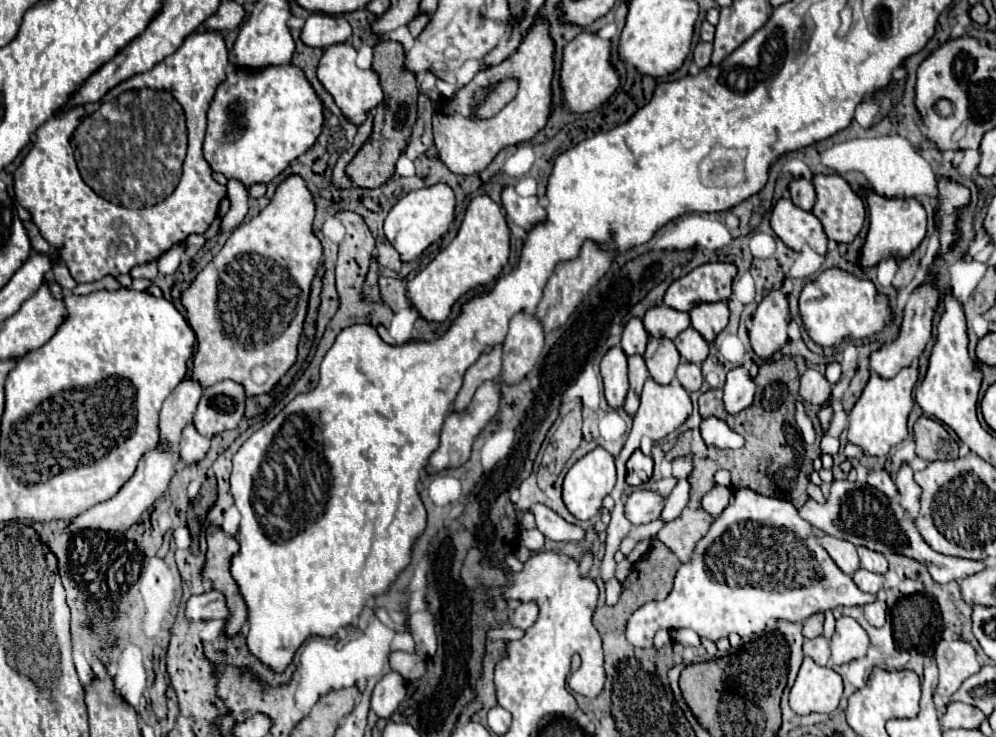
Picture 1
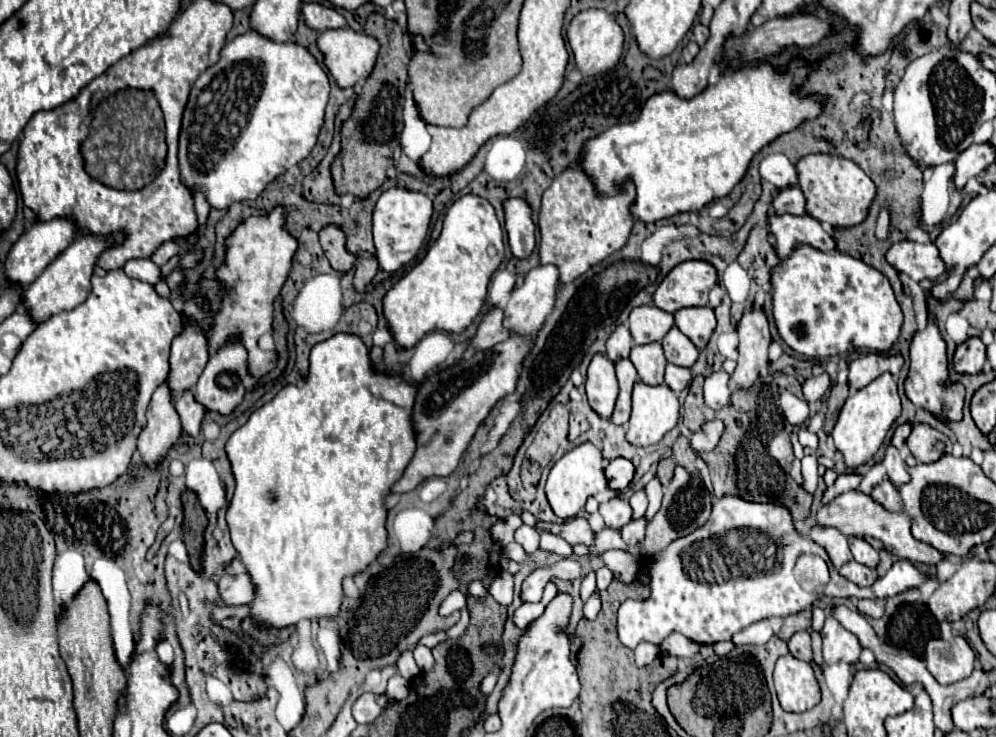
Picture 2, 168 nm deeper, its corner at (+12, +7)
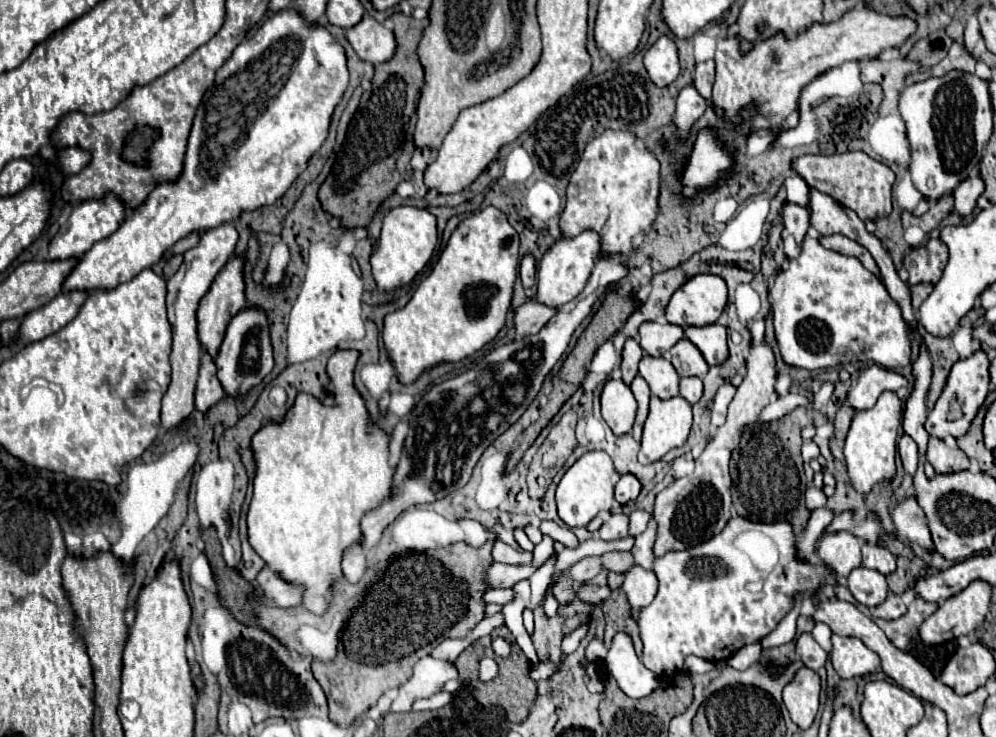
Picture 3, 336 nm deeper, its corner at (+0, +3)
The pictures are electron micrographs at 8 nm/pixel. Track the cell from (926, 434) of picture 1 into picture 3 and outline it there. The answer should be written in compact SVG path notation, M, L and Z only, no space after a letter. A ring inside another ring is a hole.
M929 439L929 449L927 449L927 461L933 465L935 473L947 475L947 473L957 473L969 469L969 459L961 449L951 449L943 439Z

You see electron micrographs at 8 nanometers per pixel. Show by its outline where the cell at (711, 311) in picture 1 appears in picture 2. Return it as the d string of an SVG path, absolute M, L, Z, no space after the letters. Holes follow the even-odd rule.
M683 307L675 313L675 325L695 343L697 349L703 349L715 329L715 313L711 307Z

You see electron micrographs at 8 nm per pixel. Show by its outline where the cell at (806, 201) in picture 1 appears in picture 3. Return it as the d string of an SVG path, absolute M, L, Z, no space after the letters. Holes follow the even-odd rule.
M787 203L783 207L783 225L785 225L785 235L791 235L797 245L801 245L807 229L809 229L809 209L801 205L791 205Z

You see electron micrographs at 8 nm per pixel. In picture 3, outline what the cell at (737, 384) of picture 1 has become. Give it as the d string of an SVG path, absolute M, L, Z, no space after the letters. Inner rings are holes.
M723 385L719 387L715 401L713 401L713 409L711 409L711 427L721 427L725 423L725 415L727 415L727 407L731 403L735 395L735 387L733 385Z

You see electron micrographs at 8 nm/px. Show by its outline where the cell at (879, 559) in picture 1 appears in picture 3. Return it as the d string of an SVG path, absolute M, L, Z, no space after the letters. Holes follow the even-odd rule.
M865 543L861 547L861 553L863 553L863 567L875 569L883 575L889 575L895 571L895 555L887 547Z

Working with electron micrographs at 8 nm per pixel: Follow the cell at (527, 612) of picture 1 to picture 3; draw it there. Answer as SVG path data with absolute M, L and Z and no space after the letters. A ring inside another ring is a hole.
M585 557L571 569L571 577L581 583L581 581L591 581L599 571L601 571L601 557Z

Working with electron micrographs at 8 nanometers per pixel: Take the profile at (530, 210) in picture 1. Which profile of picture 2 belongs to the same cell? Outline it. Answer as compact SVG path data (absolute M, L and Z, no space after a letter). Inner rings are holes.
M507 197L503 201L505 229L509 245L515 257L527 257L535 247L535 223L533 209L525 197Z

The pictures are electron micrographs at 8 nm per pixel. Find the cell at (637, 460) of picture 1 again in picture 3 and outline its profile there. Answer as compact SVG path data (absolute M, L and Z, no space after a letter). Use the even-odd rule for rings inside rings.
M621 475L621 479L615 485L615 499L621 505L625 505L625 503L637 499L639 491L641 491L641 483L635 475Z

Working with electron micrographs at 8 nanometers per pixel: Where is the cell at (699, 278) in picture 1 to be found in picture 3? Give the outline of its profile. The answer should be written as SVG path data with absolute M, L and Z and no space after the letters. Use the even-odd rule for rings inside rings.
M695 275L673 293L667 305L667 321L679 327L703 327L717 323L727 303L727 287L717 275Z

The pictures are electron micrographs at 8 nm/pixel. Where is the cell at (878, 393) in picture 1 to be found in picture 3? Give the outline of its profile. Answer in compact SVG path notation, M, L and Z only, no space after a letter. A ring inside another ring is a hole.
M891 391L881 393L875 407L871 407L869 411L855 413L851 429L845 439L845 465L857 493L861 495L869 493L877 483L889 483L895 479L899 425L901 425L901 401L897 393L891 393Z

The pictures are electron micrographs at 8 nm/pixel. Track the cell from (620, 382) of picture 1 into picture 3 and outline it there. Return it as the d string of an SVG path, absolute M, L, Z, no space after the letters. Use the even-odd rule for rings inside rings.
M609 379L601 393L601 415L611 427L611 431L621 437L627 435L633 427L637 411L637 401L621 379Z

